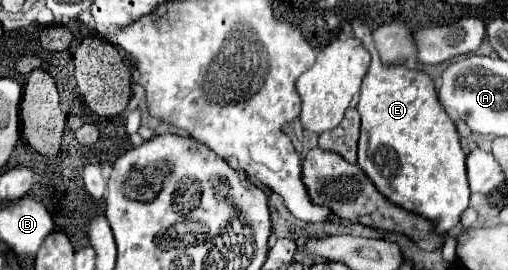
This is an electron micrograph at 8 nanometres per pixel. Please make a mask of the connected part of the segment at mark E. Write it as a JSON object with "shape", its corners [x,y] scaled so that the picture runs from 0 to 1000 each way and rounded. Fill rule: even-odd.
{"shape":[[[693,74],[693,119],[701,141],[717,156],[720,185],[732,200],[732,237],[717,281],[705,378],[705,415],[713,430],[705,522],[705,607],[717,622],[724,659],[768,748],[799,770],[803,785],[839,800],[858,830],[858,859],[878,867],[894,830],[902,830],[906,793],[921,770],[921,733],[925,733],[925,696],[917,659],[917,570],[906,541],[898,459],[866,393],[854,296],[839,267],[807,259],[795,237],[783,237],[783,244],[756,237],[740,193],[732,111],[717,81]]]}

